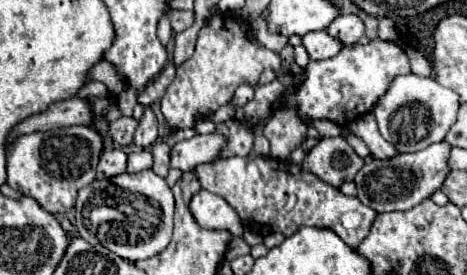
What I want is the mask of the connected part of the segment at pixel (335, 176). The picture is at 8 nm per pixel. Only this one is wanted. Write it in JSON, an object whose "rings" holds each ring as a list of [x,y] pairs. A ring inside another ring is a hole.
{"rings":[[[322,138],[302,160],[302,168],[316,174],[320,180],[342,186],[344,182],[354,180],[356,172],[364,166],[364,160],[350,148],[342,138]]]}

